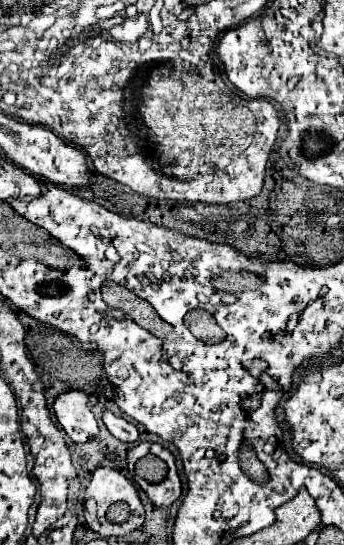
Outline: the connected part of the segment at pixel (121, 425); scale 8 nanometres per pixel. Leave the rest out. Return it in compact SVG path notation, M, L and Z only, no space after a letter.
M105 411L103 413L103 423L111 431L111 435L117 437L119 441L123 441L123 443L137 443L139 441L137 427L133 423L125 421L123 417L117 417L111 411Z

